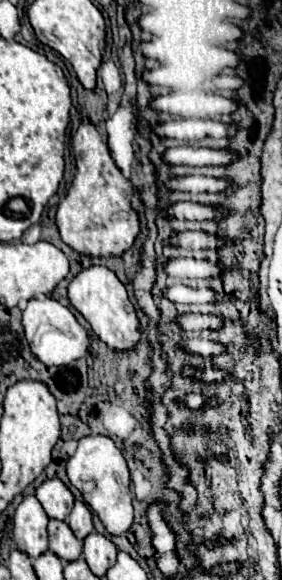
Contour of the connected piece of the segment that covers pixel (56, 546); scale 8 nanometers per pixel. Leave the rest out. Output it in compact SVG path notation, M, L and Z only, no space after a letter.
M51 518L49 520L49 550L55 552L61 560L73 562L73 560L81 558L83 542L75 538L75 534L67 526L67 522Z

